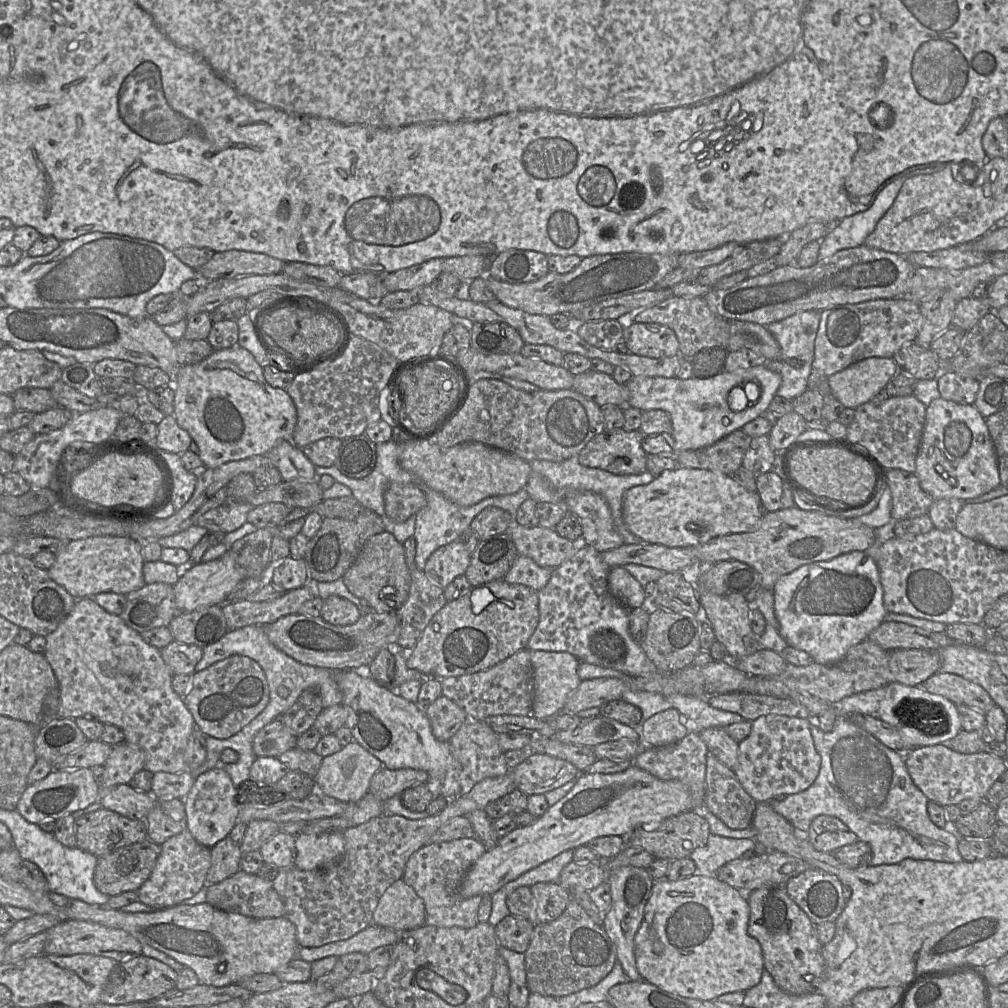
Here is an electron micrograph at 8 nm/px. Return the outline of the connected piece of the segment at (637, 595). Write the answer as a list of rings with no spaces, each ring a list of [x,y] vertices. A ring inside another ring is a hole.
[[[624,567],[610,568],[607,583],[609,593],[628,610],[647,606],[643,586]]]

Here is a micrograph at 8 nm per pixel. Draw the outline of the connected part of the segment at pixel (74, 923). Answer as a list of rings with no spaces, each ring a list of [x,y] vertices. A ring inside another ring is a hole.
[[[84,920],[61,921],[47,931],[44,954],[70,956],[74,954],[91,954],[108,957],[117,962],[142,955],[142,944],[130,933],[117,928]]]

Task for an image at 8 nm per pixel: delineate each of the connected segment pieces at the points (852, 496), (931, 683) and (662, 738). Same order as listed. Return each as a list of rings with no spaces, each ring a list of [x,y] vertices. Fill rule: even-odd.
[[[805,447],[793,452],[788,461],[791,479],[817,496],[850,505],[864,503],[872,490],[874,471],[870,463],[842,447]]]
[[[937,672],[921,686],[930,693],[941,695],[956,705],[965,705],[986,714],[994,705],[990,695],[978,684],[959,675]]]
[[[667,709],[647,719],[640,727],[641,741],[648,747],[672,745],[688,734],[681,714]]]

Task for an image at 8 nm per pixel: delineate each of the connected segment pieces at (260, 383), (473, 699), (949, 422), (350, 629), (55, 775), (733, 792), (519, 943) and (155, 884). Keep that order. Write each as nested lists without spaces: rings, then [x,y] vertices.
[[[235,345],[215,350],[204,360],[182,365],[173,379],[175,390],[174,413],[177,424],[186,430],[199,448],[199,457],[206,468],[217,468],[227,462],[265,455],[281,441],[290,441],[297,423],[296,406],[281,388],[271,386],[254,356]]]
[[[528,648],[514,653],[487,670],[440,680],[442,695],[462,708],[468,719],[483,720],[497,715],[531,715],[534,686]]]
[[[941,397],[926,407],[914,474],[922,489],[933,499],[967,500],[1000,485],[995,448],[985,419],[974,405],[960,404]]]
[[[372,611],[347,626],[328,623],[321,616],[289,614],[261,626],[274,646],[303,664],[332,671],[355,669],[366,673],[380,650],[397,644],[400,633],[400,624],[395,612]]]
[[[90,768],[73,770],[54,769],[44,779],[28,785],[24,790],[16,810],[29,822],[39,824],[44,820],[58,820],[66,815],[85,809],[98,801],[101,795]]]
[[[708,752],[704,808],[729,828],[742,830],[751,826],[757,804],[743,789],[735,773]]]
[[[508,915],[494,928],[500,946],[524,953],[528,949],[535,925],[528,919]]]
[[[187,829],[168,838],[161,844],[161,853],[149,878],[137,890],[139,902],[155,909],[163,909],[181,904],[185,899],[195,896],[206,884],[206,876],[211,866],[211,849],[199,843]]]

